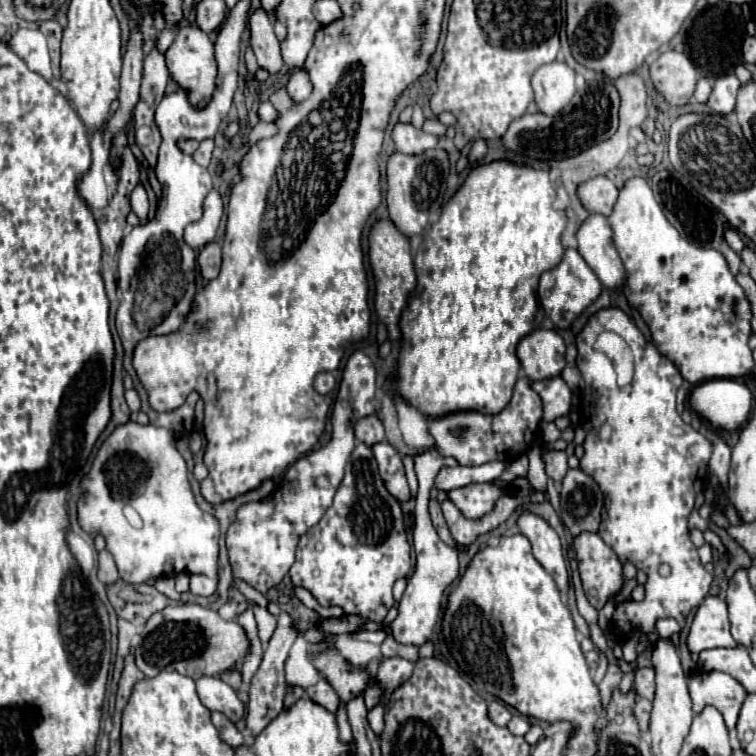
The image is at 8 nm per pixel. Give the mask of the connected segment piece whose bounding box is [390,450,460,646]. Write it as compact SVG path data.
M426 450L414 458L414 464L416 464L416 474L418 474L418 484L420 484L418 496L416 496L416 508L414 508L414 512L416 512L416 518L414 518L416 568L414 568L414 574L410 576L406 592L398 604L398 616L390 626L392 626L396 642L422 646L432 636L432 630L436 626L436 620L440 614L440 598L442 598L444 590L458 578L458 570L460 570L458 552L438 538L438 534L430 522L430 514L428 514L428 498L430 498L430 490L434 488L436 474L440 472L442 466L455 467L458 462L454 458L442 458L438 454Z

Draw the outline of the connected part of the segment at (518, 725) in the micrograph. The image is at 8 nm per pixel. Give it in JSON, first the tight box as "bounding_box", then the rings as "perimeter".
{"bounding_box":[506,716,530,736],"perimeter":[[[514,716],[510,722],[508,722],[508,726],[506,726],[512,734],[516,734],[516,736],[524,736],[528,730],[530,730],[530,724],[528,724],[528,720],[524,718],[524,716]]]}

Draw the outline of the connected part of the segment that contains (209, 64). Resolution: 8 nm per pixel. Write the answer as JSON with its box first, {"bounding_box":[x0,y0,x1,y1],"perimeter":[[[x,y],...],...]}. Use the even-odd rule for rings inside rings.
{"bounding_box":[166,26,216,108],"perimeter":[[[182,26],[172,46],[166,50],[166,66],[172,80],[188,92],[188,102],[192,108],[204,108],[214,92],[216,84],[216,60],[214,60],[214,42],[208,34],[204,34],[198,26]]]}

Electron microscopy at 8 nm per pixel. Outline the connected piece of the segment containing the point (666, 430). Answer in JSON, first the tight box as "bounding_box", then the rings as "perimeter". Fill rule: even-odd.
{"bounding_box":[576,308,712,636],"perimeter":[[[602,308],[582,328],[576,336],[576,366],[584,380],[584,398],[586,410],[590,414],[590,430],[584,440],[584,456],[580,458],[580,468],[596,480],[600,490],[604,492],[604,514],[602,524],[598,528],[600,538],[616,552],[616,556],[624,562],[634,564],[638,570],[644,570],[648,580],[644,588],[642,602],[620,602],[612,616],[612,626],[616,628],[618,636],[628,636],[634,628],[640,628],[644,634],[652,634],[656,628],[656,620],[660,618],[676,618],[680,624],[686,622],[688,612],[692,606],[698,606],[712,584],[712,574],[708,574],[698,558],[696,546],[690,542],[688,536],[688,516],[694,508],[694,480],[698,476],[698,468],[706,466],[712,454],[712,444],[706,436],[696,432],[692,426],[684,424],[680,414],[676,412],[676,392],[682,384],[682,376],[672,360],[658,352],[654,342],[646,340],[644,334],[636,328],[626,312],[620,308]],[[610,330],[622,336],[630,350],[634,362],[634,378],[628,386],[616,386],[616,372],[612,362],[594,350],[594,342],[600,332]],[[660,564],[670,566],[670,574],[664,578],[660,576]]]}

